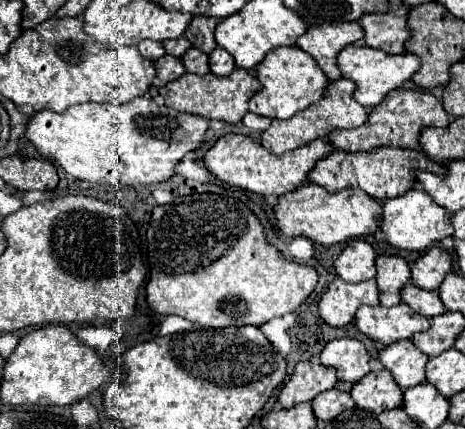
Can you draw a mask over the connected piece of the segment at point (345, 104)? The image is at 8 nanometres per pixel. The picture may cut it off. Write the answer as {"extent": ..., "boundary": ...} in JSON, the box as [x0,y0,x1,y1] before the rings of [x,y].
{"extent":[260,79,370,155],"boundary":[[[350,79],[332,81],[328,85],[328,89],[326,89],[326,95],[318,103],[310,105],[308,109],[296,113],[290,119],[274,119],[272,127],[262,133],[262,139],[260,139],[262,147],[266,147],[274,155],[282,155],[286,151],[308,145],[314,139],[326,137],[328,133],[332,133],[336,129],[354,129],[354,127],[364,125],[368,121],[370,113],[368,113],[368,109],[364,105],[354,101],[354,89],[356,89],[356,85]]]}

